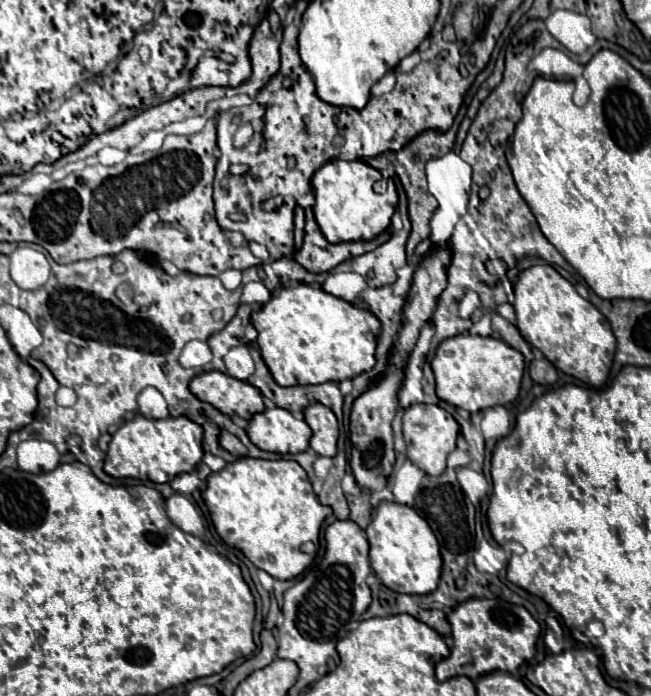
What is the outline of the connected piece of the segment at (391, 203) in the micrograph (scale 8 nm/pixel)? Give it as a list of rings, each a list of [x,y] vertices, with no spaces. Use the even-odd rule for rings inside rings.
[[[332,159],[312,175],[312,187],[316,193],[314,215],[328,241],[338,243],[374,239],[390,225],[390,219],[398,205],[398,193],[392,179],[388,179],[384,193],[376,193],[374,183],[380,179],[382,173],[368,163],[344,159]]]

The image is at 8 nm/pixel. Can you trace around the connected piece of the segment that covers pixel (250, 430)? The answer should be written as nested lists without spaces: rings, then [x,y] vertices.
[[[282,407],[256,413],[252,419],[248,419],[246,433],[258,449],[282,455],[306,451],[312,435],[306,421],[296,419],[288,409]]]

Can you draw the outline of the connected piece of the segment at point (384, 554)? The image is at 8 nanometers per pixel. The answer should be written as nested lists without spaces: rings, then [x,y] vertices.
[[[384,501],[378,505],[374,519],[366,527],[370,543],[370,567],[376,577],[396,593],[426,595],[438,587],[442,557],[438,541],[428,523],[410,507]]]

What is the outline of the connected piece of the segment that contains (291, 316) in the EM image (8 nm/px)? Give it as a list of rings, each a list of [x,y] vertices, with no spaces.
[[[296,283],[280,289],[262,305],[260,311],[252,313],[252,325],[258,331],[258,349],[260,355],[270,369],[274,381],[282,387],[292,385],[318,385],[328,381],[344,381],[354,379],[356,375],[370,371],[376,363],[374,351],[376,351],[376,335],[380,329],[380,321],[364,309],[354,307],[352,303],[338,299],[326,291],[322,291],[318,285],[308,283]]]

